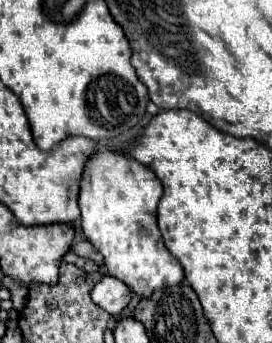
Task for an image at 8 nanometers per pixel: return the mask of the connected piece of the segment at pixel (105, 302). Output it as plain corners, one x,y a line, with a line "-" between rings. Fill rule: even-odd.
105,276
101,282
95,284
91,292
93,302
107,310
111,316
119,316
121,310
131,302
131,296
131,290
113,276

